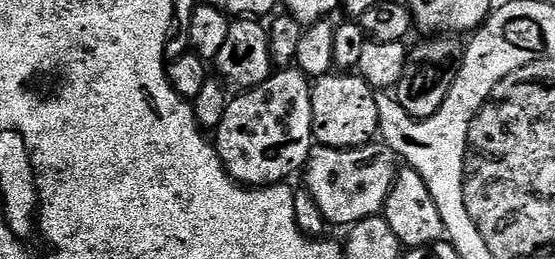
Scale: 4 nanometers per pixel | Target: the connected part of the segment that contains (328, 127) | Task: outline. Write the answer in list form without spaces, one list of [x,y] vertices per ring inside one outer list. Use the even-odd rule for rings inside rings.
[[[328,74],[311,85],[313,126],[311,134],[316,145],[324,148],[360,148],[380,135],[377,106],[379,96],[358,74]]]

